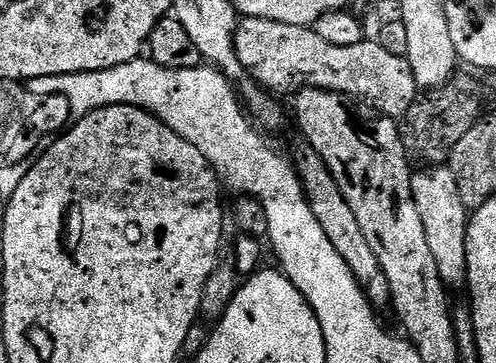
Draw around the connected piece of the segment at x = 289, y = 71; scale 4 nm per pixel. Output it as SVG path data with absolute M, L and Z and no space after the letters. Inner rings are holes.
M251 17L242 18L238 22L233 44L246 76L258 87L277 97L282 97L281 95L293 97L297 92L307 89L333 91L350 100L358 99L363 106L370 107L374 111L372 113L374 116L394 121L404 117L407 109L411 109L411 105L419 98L415 73L411 73L408 59L395 57L395 53L387 53L387 49L383 49L383 45L379 45L376 41L366 41L359 45L330 45L327 41L323 41L323 37L319 37L319 33L313 27L283 25L283 21L267 21L263 17Z

